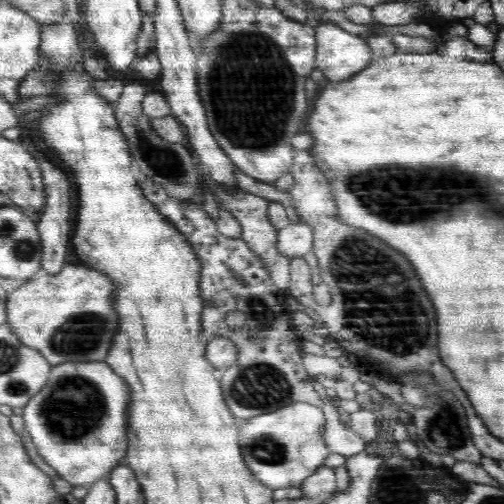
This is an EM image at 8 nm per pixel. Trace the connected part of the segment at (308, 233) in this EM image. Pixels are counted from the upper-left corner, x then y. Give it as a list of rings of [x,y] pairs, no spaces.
[[[298,215],[296,220],[279,229],[278,249],[286,255],[302,257],[313,250],[315,230],[311,223]]]

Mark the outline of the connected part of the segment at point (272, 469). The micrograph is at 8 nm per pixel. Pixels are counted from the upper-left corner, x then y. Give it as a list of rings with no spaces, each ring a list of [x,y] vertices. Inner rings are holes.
[[[294,401],[278,410],[238,421],[238,438],[244,462],[260,482],[272,489],[298,486],[310,478],[330,458],[332,449],[326,443],[328,418],[316,403]]]

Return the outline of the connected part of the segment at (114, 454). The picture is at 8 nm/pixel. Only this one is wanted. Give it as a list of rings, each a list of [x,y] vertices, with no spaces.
[[[69,359],[51,365],[46,386],[23,406],[22,416],[32,442],[44,460],[56,468],[65,482],[70,482],[73,486],[89,487],[95,480],[108,477],[112,469],[124,463],[130,446],[128,412],[132,398],[134,390],[128,380],[114,372],[106,360]]]

